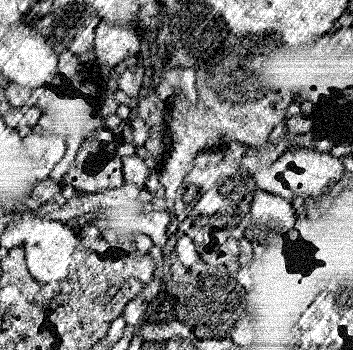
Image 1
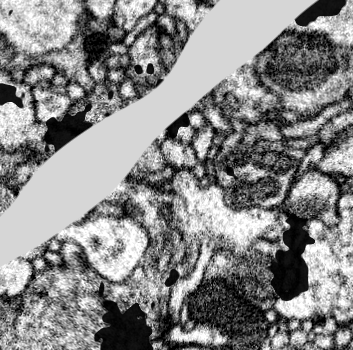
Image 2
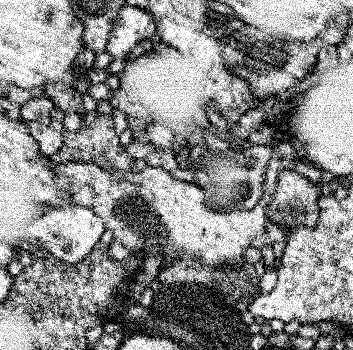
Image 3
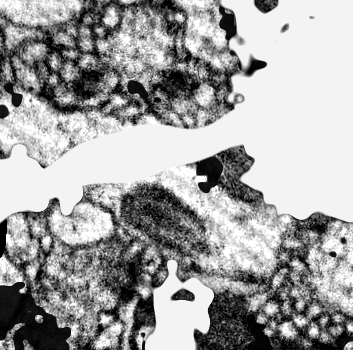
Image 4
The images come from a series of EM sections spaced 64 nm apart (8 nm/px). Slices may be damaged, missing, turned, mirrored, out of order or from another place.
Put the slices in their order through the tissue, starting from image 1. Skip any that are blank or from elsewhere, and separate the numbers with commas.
1, 2, 3, 4

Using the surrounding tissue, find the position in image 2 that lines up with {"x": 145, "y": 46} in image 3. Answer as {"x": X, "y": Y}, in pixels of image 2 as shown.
{"x": 150, "y": 17}

